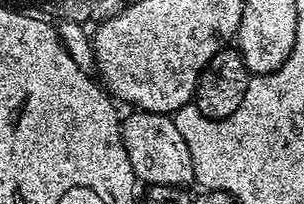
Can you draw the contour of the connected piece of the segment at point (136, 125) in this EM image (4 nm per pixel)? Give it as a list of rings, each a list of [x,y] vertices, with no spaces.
[[[130,111],[121,118],[122,142],[128,151],[128,163],[143,186],[189,186],[195,182],[192,153],[183,135],[177,130],[174,120],[167,114]]]

